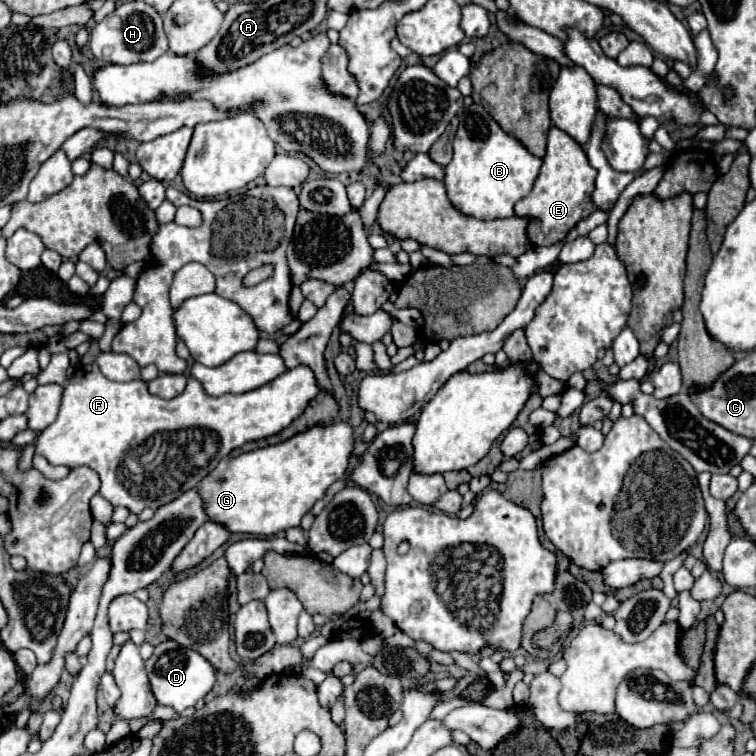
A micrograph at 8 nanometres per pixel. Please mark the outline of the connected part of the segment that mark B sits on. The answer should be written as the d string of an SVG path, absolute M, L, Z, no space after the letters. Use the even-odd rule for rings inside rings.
M471 104L459 116L459 128L453 140L453 158L445 166L443 184L451 204L465 216L495 220L513 216L517 200L525 198L539 174L541 160L529 154L519 140L501 130L483 106Z

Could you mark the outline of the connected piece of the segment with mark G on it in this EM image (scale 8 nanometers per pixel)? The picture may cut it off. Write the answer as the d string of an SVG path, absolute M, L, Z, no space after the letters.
M335 422L331 426L313 426L311 430L295 434L295 438L275 446L245 452L235 458L223 458L217 468L211 470L211 474L207 474L197 486L197 492L203 500L203 510L211 522L225 526L233 534L275 536L277 532L299 526L301 518L313 508L319 498L323 498L327 486L345 476L349 456L353 452L353 440L353 428L347 422Z

